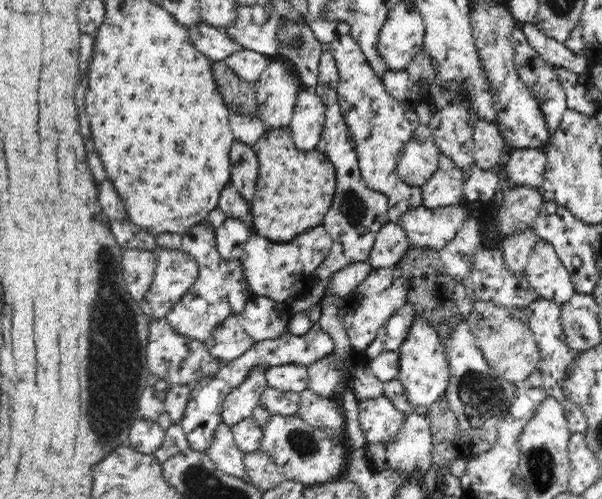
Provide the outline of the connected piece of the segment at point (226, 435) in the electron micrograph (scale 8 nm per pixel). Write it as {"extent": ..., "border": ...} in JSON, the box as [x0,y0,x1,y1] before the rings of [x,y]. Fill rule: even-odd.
{"extent":[205,423,251,483],"border":[[[221,423],[217,426],[213,441],[205,452],[218,470],[247,483],[251,482],[243,463],[244,453],[234,442],[232,428],[228,425]]]}

